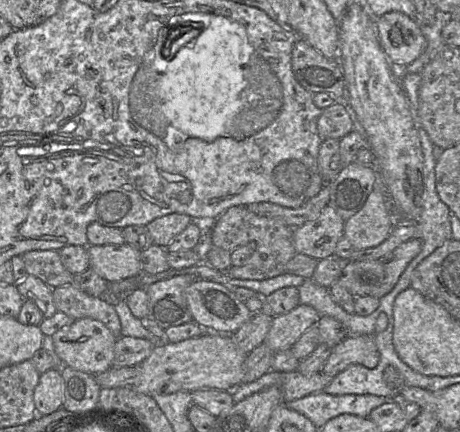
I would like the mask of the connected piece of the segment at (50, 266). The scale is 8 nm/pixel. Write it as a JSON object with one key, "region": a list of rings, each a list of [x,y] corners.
{"region":[[[33,250],[22,255],[29,275],[40,278],[52,289],[73,285],[73,275],[63,265],[57,250]]]}

